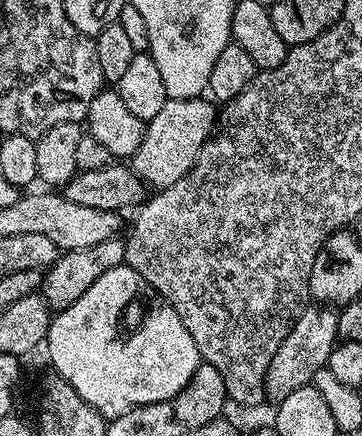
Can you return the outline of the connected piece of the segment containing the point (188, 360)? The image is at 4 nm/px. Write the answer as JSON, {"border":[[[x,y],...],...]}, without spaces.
{"border":[[[125,263],[105,270],[73,306],[52,315],[46,348],[57,375],[105,418],[120,416],[131,408],[172,400],[191,381],[201,363],[197,342],[193,342],[189,330],[185,330],[185,322],[177,318],[177,310],[173,310],[137,270]]]}

